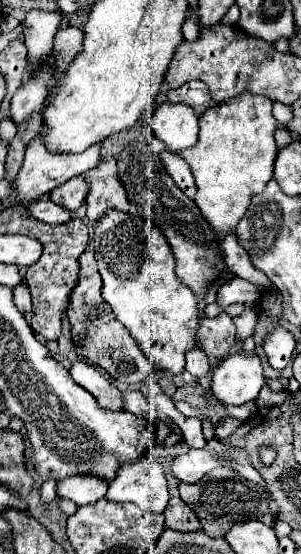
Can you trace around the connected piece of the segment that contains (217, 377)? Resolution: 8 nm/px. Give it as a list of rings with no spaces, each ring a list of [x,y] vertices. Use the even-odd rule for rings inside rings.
[[[256,354],[228,356],[212,370],[212,396],[224,408],[256,400],[262,384],[264,374]]]

